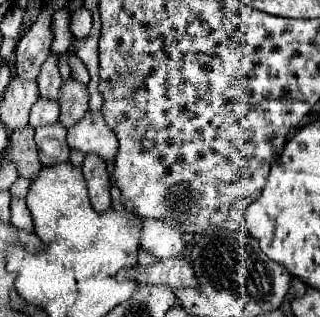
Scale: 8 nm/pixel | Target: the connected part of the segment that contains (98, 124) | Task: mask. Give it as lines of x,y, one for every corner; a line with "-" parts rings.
87,112
71,130
67,132
67,144
71,150
83,154
97,154
105,162
117,156
117,138
105,124
101,112

